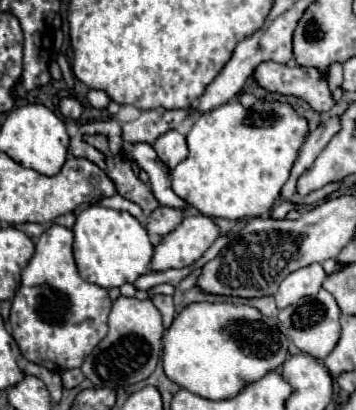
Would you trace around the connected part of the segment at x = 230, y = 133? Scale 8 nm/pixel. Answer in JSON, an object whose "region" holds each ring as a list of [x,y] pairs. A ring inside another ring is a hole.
{"region":[[[232,99],[212,111],[198,115],[194,127],[186,135],[190,155],[172,171],[172,189],[178,197],[188,201],[200,213],[222,219],[264,217],[272,211],[272,205],[280,197],[280,187],[286,183],[292,163],[308,135],[308,121],[298,115],[292,105],[284,101],[258,99],[250,109],[242,107],[238,99]]]}

